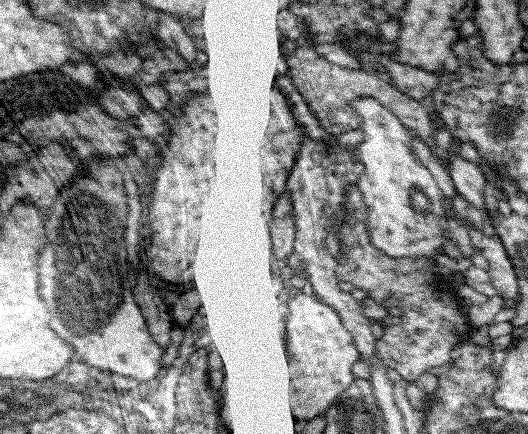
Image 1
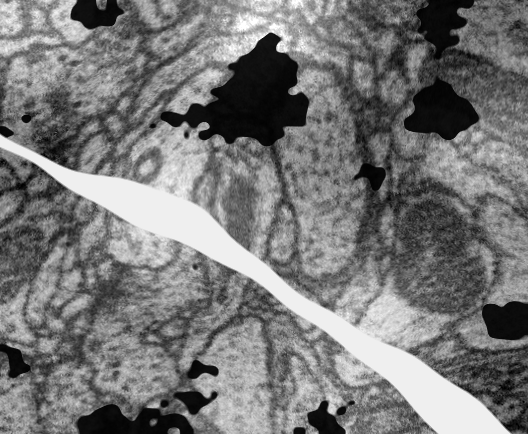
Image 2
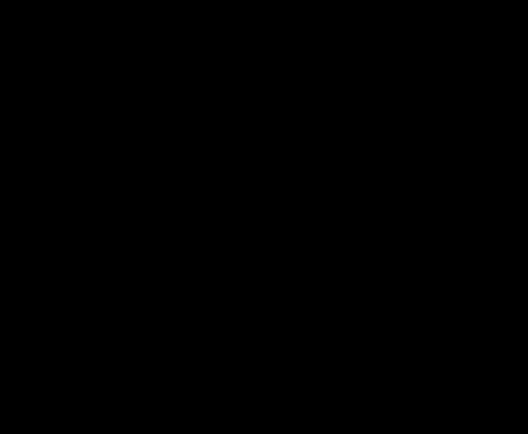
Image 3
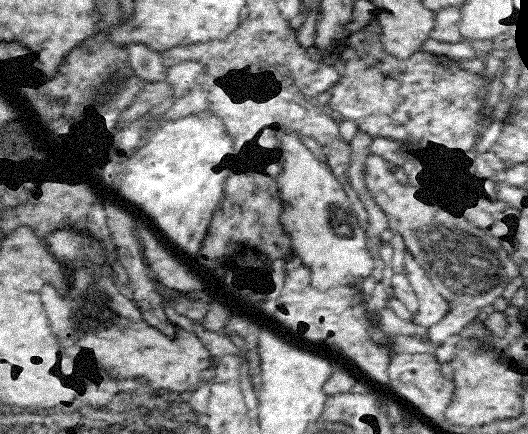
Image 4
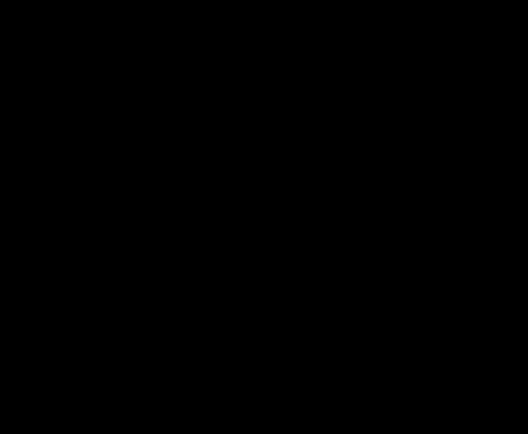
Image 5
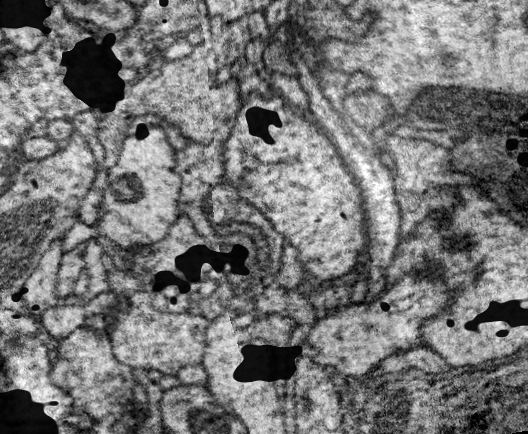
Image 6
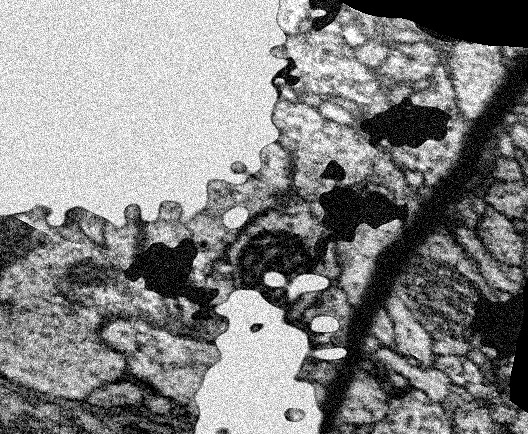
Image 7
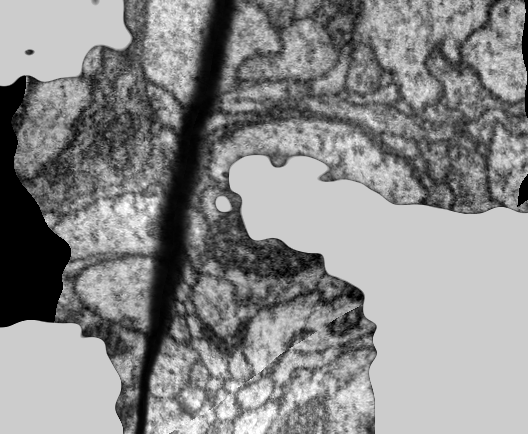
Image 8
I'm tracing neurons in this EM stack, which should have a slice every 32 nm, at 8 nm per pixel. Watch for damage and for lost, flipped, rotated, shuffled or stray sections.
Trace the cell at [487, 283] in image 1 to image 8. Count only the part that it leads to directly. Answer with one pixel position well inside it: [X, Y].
[257, 395]

